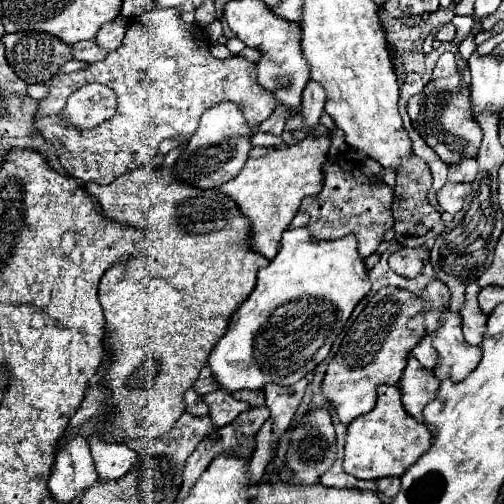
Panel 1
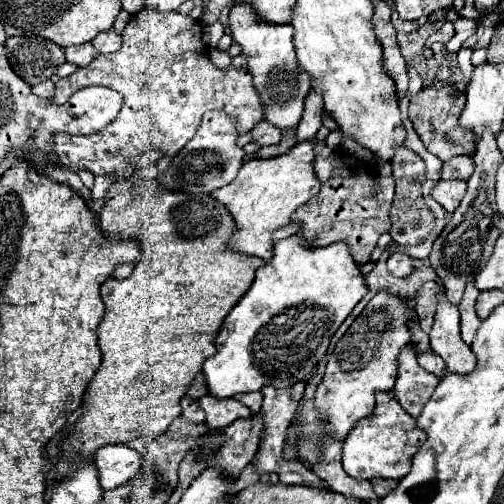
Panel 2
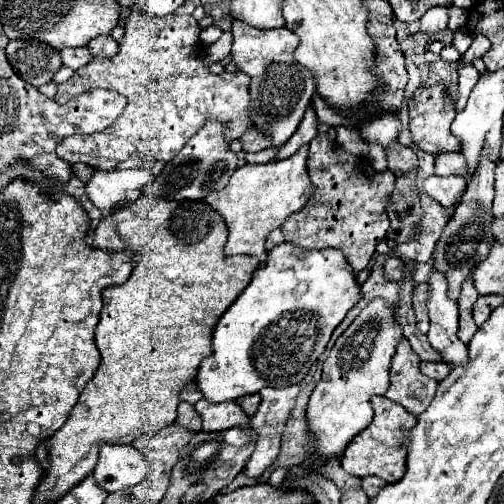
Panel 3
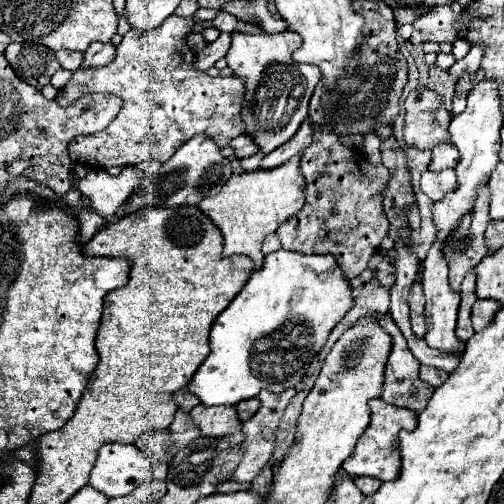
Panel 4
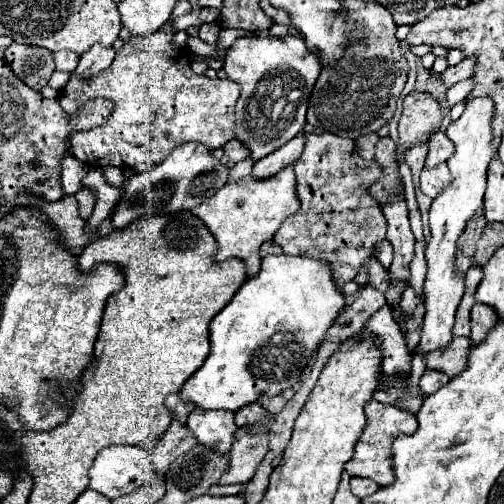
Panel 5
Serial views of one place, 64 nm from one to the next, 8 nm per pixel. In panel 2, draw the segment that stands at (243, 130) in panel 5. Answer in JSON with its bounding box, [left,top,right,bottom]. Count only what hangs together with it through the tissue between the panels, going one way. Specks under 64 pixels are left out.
[230,6,312,134]

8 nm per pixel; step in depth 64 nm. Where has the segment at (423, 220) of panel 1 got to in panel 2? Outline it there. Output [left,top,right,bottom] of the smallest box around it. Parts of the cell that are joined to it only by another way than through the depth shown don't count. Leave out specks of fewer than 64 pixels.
[390,146,432,246]

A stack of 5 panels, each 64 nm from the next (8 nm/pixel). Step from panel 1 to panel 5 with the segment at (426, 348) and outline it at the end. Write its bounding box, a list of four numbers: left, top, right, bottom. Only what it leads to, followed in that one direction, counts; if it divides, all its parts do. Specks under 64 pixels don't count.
[420,370,450,394]

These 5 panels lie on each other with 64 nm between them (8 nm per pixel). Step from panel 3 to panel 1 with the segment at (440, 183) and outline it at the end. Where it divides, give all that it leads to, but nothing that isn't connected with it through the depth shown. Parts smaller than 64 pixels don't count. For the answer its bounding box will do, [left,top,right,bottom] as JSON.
[436,182,470,214]

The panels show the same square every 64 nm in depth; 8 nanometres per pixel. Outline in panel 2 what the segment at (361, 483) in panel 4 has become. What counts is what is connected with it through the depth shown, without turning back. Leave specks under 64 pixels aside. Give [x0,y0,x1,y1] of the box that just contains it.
[370,478,398,498]

